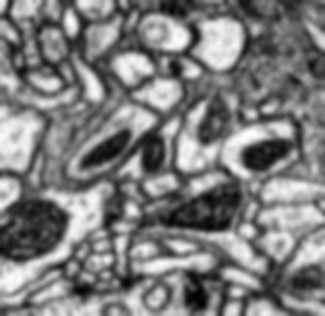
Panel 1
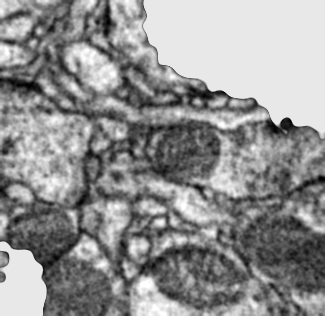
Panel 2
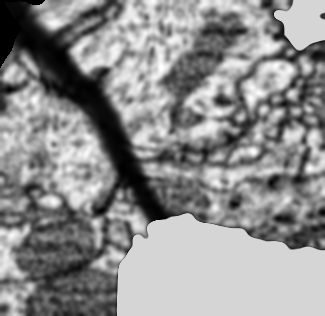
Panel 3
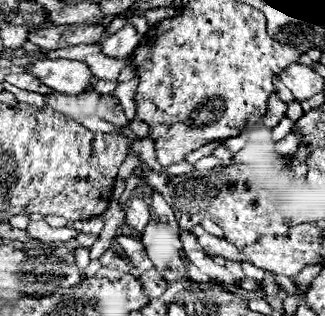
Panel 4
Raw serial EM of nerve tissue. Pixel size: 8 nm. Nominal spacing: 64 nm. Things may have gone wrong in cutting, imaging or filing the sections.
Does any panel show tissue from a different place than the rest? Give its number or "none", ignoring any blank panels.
1

